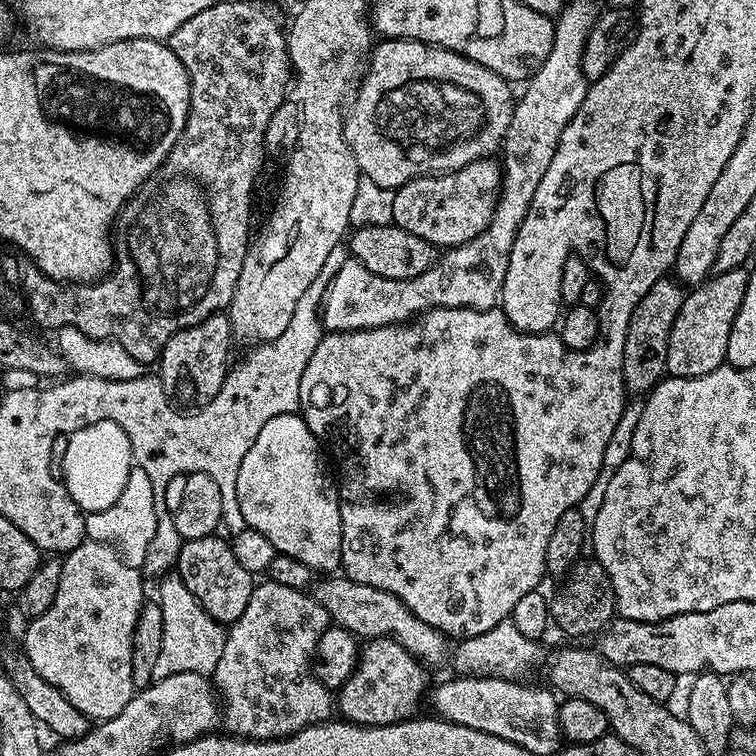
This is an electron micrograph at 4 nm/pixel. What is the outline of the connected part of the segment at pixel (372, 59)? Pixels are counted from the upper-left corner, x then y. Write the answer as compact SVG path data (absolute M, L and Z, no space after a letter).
M381 39L373 47L366 61L366 71L360 77L360 83L350 100L350 111L344 117L344 137L350 146L350 154L354 154L354 162L358 162L361 177L383 188L395 190L419 176L438 176L441 172L456 172L470 162L491 157L492 151L495 148L497 151L503 145L504 135L512 121L512 109L514 107L512 88L513 85L498 74L494 74L494 70L486 70L486 66L478 66L478 62L474 62L457 52L440 48L436 44L427 44L421 40Z

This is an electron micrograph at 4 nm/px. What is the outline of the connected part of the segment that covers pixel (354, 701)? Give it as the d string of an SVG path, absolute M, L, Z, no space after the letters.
M378 636L369 639L361 647L360 661L356 669L350 674L350 678L338 690L334 704L339 715L349 724L361 724L362 726L386 726L387 724L400 724L403 720L413 719L420 708L420 703L425 703L426 693L429 691L428 684L429 669L420 663L406 646L392 639L391 636Z

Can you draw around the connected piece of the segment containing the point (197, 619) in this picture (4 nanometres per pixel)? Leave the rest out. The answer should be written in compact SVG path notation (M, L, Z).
M179 574L171 575L160 584L158 603L162 610L162 650L158 653L158 663L154 666L152 678L153 680L161 680L162 678L170 678L170 674L186 674L187 672L211 677L218 666L218 658L222 658L222 646L226 635L225 625L210 618L210 614L206 614L206 610L202 610L198 598L194 598L194 594L190 594L186 590Z

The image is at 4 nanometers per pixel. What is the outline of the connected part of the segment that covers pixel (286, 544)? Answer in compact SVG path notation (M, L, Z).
M291 412L278 414L278 418L270 418L270 422L266 422L266 426L258 430L254 446L246 450L242 466L238 466L236 487L238 502L235 507L240 511L243 523L249 528L258 530L258 534L266 534L266 538L270 538L279 555L298 558L298 562L306 562L306 566L310 566L313 573L332 574L340 568L342 558L340 489L330 471L329 461L326 456L324 461L323 455L325 456L325 453L322 451L320 441L312 433L303 416Z

